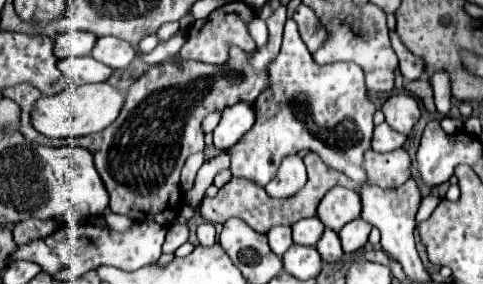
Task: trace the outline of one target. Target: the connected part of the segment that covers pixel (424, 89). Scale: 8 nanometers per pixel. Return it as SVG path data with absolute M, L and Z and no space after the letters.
M420 78L420 80L416 80L416 82L406 82L404 88L406 88L410 94L416 94L418 98L422 98L426 110L430 110L430 112L436 110L434 98L432 98L432 86L430 86L430 82L428 82L426 78Z

